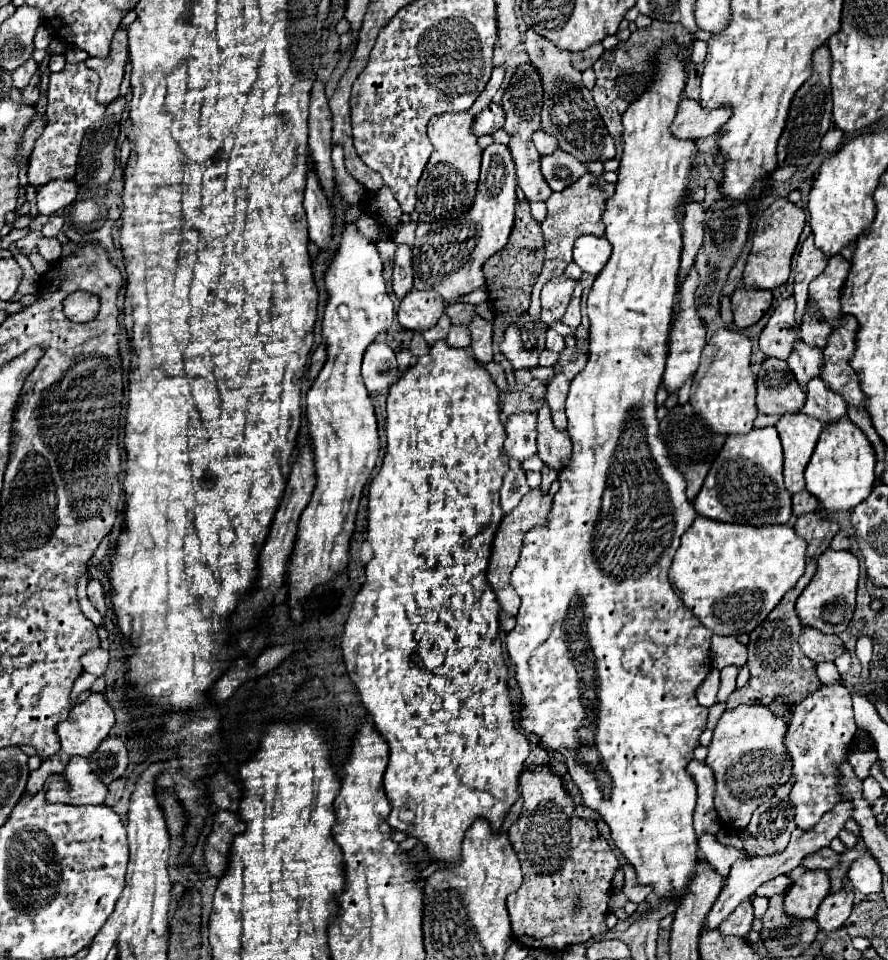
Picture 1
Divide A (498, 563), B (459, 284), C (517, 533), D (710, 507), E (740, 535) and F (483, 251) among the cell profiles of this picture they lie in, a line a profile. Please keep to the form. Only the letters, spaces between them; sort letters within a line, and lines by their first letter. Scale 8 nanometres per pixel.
A C
B F
D
E

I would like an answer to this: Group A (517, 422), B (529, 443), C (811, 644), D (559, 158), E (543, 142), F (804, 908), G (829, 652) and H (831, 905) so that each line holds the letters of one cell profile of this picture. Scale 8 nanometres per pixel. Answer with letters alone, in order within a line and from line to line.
A B
C G
D
E
F
H

